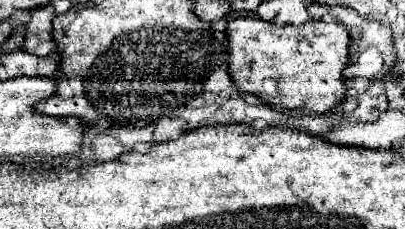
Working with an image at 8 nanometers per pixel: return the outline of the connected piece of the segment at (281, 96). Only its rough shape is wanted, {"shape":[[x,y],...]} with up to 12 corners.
{"shape":[[341,21],[227,23],[229,75],[275,109],[331,113]]}

